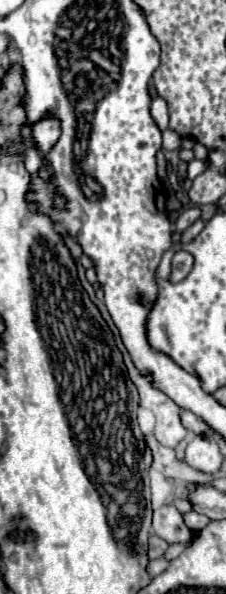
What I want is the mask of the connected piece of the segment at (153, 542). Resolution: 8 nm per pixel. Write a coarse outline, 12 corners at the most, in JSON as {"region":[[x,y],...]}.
{"region":[[158,535],[150,537],[150,559],[164,557],[168,543]]}

